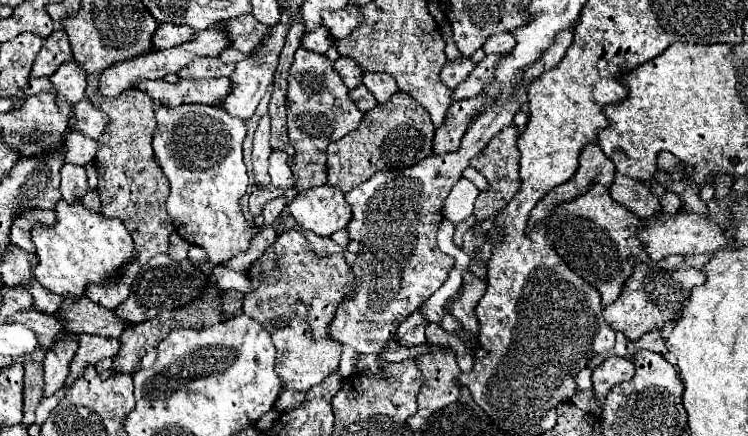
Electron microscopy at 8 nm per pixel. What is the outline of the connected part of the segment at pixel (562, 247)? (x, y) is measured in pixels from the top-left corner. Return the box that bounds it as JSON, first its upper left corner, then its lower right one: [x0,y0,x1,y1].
[548,185,656,307]

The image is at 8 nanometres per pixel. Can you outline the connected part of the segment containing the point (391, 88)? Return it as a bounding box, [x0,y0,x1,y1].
[362,71,398,103]

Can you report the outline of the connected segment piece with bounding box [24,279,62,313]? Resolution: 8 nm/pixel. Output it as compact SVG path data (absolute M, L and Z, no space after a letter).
M30 279L24 289L34 297L34 307L44 311L44 313L56 313L60 303L62 303L62 297L58 297L56 293L50 293L48 289L42 289L42 285L38 285L38 281Z

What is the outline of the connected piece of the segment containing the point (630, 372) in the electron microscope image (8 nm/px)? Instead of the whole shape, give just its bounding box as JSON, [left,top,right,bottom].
[592,355,634,401]

